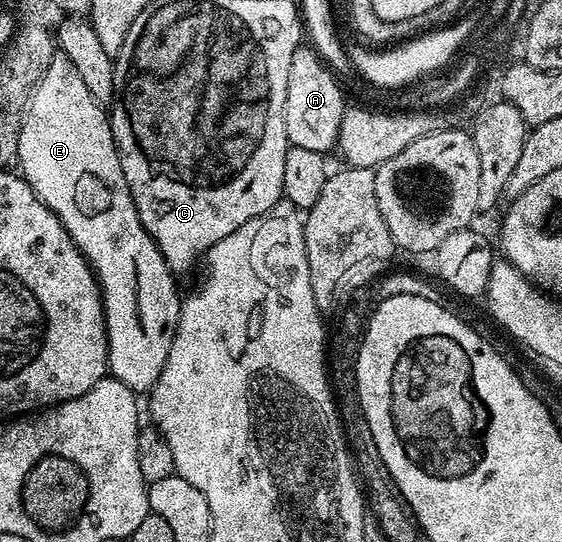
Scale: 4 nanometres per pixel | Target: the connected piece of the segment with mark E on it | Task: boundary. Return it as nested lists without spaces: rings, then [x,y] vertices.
[[[63,54],[54,55],[30,100],[19,132],[18,164],[21,175],[54,211],[56,218],[60,218],[66,233],[98,277],[98,286],[102,289],[102,309],[106,315],[109,375],[124,382],[124,386],[131,388],[135,394],[149,393],[160,378],[160,370],[164,370],[164,362],[168,362],[168,350],[172,350],[183,297],[178,296],[175,273],[171,272],[164,254],[160,254],[156,242],[140,222],[140,214],[132,202],[132,194],[120,166],[107,109],[92,98],[88,86],[84,86],[84,78],[80,78],[76,66]]]

